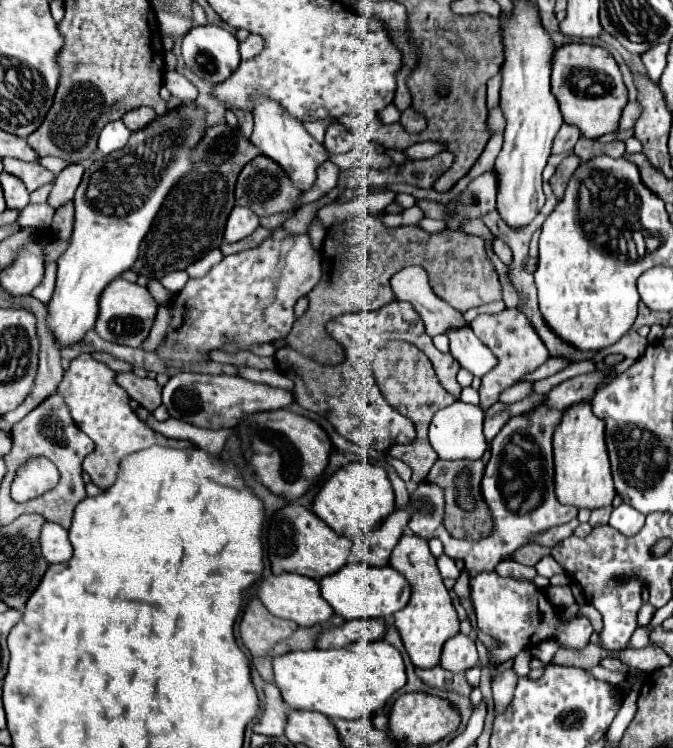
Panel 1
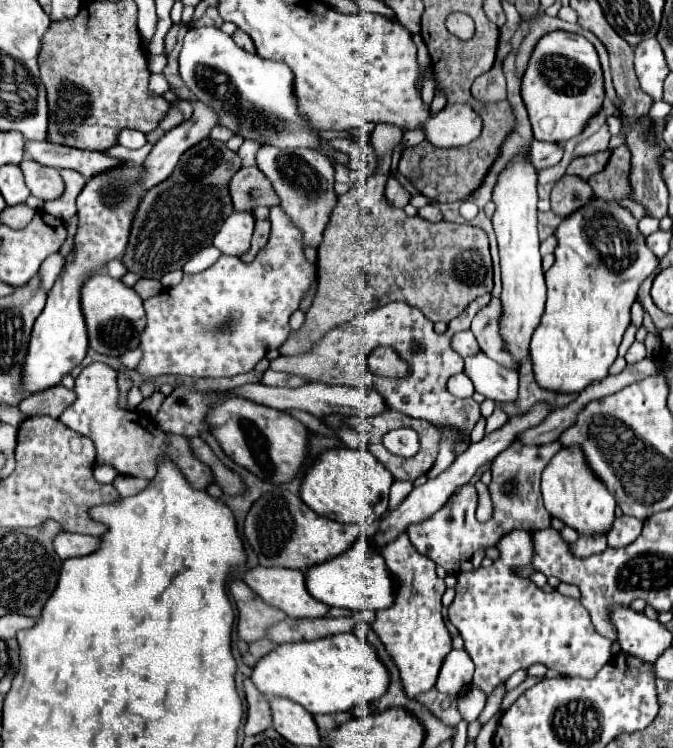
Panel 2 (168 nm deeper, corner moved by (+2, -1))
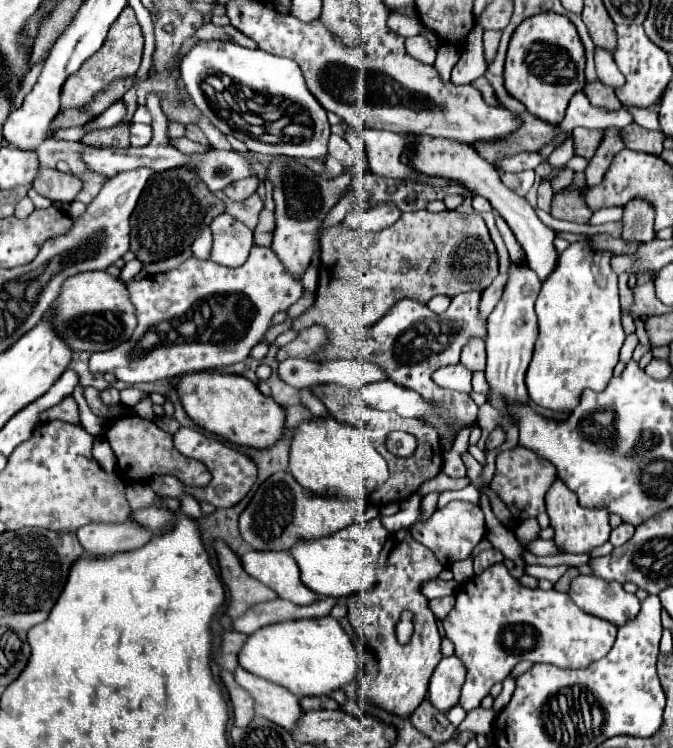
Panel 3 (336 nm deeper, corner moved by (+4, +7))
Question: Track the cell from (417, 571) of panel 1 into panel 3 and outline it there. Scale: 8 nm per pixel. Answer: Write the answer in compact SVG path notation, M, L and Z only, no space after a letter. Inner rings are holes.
M402 529L392 533L384 543L378 559L378 587L362 595L348 597L348 617L360 631L360 635L366 637L366 645L376 651L380 663L376 689L362 693L362 699L366 703L374 703L400 717L410 717L414 707L418 707L418 703L422 703L422 699L426 697L430 675L442 659L442 637L438 633L436 617L430 611L430 601L426 599L426 595L422 595L422 585L436 579L442 569L444 567L438 563L438 559L434 559L432 551L422 547L408 529ZM402 611L414 613L414 633L404 645L396 639L396 623L400 621Z

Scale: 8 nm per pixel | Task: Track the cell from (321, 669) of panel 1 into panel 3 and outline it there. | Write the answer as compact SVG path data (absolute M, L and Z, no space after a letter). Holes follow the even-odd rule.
M330 615L322 619L298 619L298 623L276 623L256 631L248 637L238 661L246 671L288 689L298 699L330 695L356 681L360 673L360 653L354 641L340 627L338 619Z

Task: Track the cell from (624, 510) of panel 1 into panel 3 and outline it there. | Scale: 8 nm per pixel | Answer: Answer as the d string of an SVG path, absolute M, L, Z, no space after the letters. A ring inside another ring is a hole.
M622 523L622 525L618 525L616 529L612 529L612 533L610 533L610 543L612 543L614 547L618 547L618 545L626 543L632 535L634 535L634 525Z

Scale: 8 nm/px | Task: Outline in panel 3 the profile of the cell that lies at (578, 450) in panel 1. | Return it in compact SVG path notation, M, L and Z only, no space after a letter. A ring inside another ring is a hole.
M554 479L546 493L546 511L550 517L550 525L554 527L554 541L558 547L562 547L566 553L588 553L594 547L602 545L610 537L610 513L606 509L590 509L580 507L576 495L560 481Z

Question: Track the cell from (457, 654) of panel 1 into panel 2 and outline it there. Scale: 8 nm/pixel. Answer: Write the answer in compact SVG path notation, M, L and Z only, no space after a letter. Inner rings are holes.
M450 651L448 657L442 663L436 689L446 693L446 695L460 695L472 685L472 673L474 673L474 663L470 655L462 651Z

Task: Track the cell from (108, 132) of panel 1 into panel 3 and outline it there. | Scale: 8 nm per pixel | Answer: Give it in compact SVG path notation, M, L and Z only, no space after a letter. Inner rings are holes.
M132 123L130 125L130 145L134 147L142 147L146 143L150 143L152 139L152 127L144 125L144 123Z

